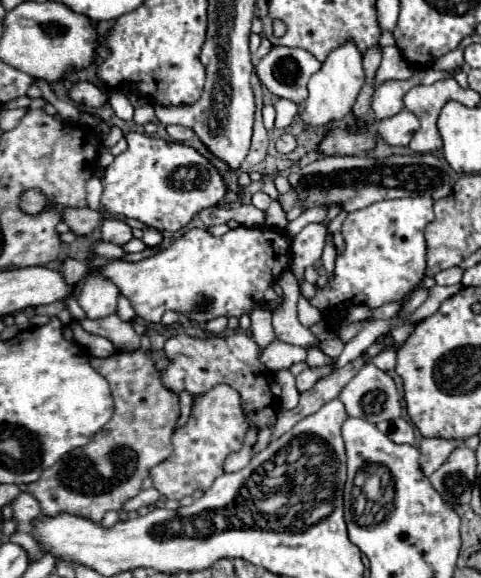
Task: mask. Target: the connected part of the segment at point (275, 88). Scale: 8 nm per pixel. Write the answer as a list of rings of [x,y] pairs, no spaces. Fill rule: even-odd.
[[[273,47],[259,61],[255,73],[273,95],[301,105],[307,99],[307,81],[319,69],[321,61],[305,49]]]

